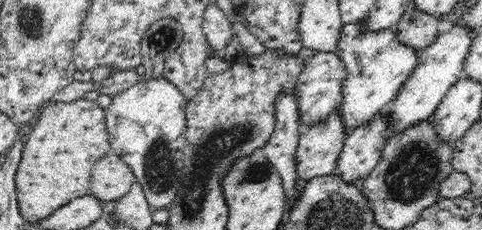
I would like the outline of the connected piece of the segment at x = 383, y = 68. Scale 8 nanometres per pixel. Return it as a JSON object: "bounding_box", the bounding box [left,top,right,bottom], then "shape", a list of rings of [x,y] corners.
{"bounding_box":[334,19,420,129],"shape":[[[365,19],[343,24],[334,51],[345,62],[347,77],[343,82],[343,116],[345,129],[367,125],[376,114],[385,112],[392,104],[405,81],[411,77],[419,63],[420,52],[399,38],[393,27],[365,30]]]}

